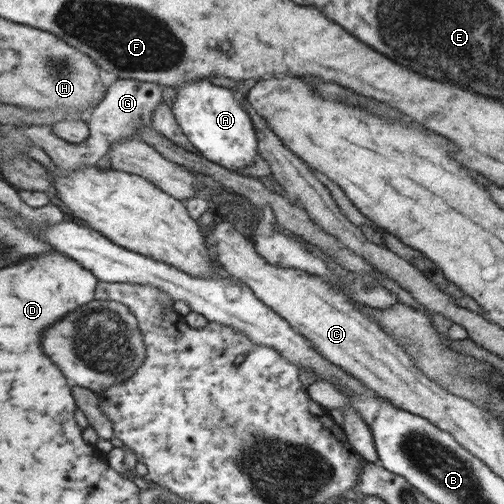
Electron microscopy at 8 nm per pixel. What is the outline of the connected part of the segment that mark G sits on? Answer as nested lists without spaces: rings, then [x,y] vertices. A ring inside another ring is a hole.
[[[116,79],[116,81],[110,85],[109,92],[106,93],[106,98],[103,98],[95,106],[94,110],[91,111],[87,121],[89,135],[84,143],[67,143],[59,136],[56,136],[48,125],[33,124],[30,126],[16,125],[13,127],[17,128],[17,130],[21,130],[21,132],[23,132],[23,134],[25,134],[28,138],[32,138],[33,142],[36,143],[38,147],[42,148],[42,150],[44,150],[48,156],[50,156],[53,162],[56,163],[56,166],[60,167],[61,169],[73,171],[78,167],[95,166],[95,161],[107,154],[109,148],[117,142],[126,142],[127,140],[133,141],[134,139],[138,138],[142,139],[139,136],[141,128],[151,126],[152,112],[154,112],[154,109],[157,108],[161,102],[163,102],[162,86],[158,83],[139,81],[136,79]]]

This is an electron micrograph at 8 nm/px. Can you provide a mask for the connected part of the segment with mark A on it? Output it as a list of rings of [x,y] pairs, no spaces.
[[[206,78],[187,80],[175,89],[178,95],[174,99],[172,112],[183,133],[201,156],[231,171],[254,162],[258,152],[256,131],[234,89],[214,85]]]

